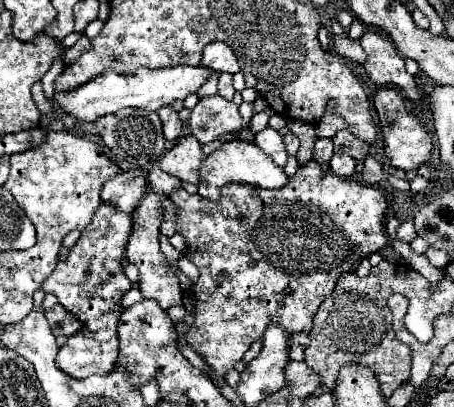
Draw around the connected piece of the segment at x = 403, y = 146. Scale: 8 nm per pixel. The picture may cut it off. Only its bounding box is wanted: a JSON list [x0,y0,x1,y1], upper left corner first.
[373,87,433,171]

